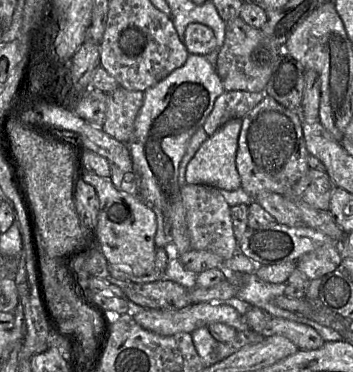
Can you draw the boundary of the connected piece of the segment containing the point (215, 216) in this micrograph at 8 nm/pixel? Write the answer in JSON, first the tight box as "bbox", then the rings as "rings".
{"bbox":[181,184,238,260],"rings":[[[185,184],[181,187],[181,198],[186,213],[190,248],[210,251],[227,260],[238,252],[238,242],[233,234],[231,207],[221,195],[220,190],[208,185]]]}

